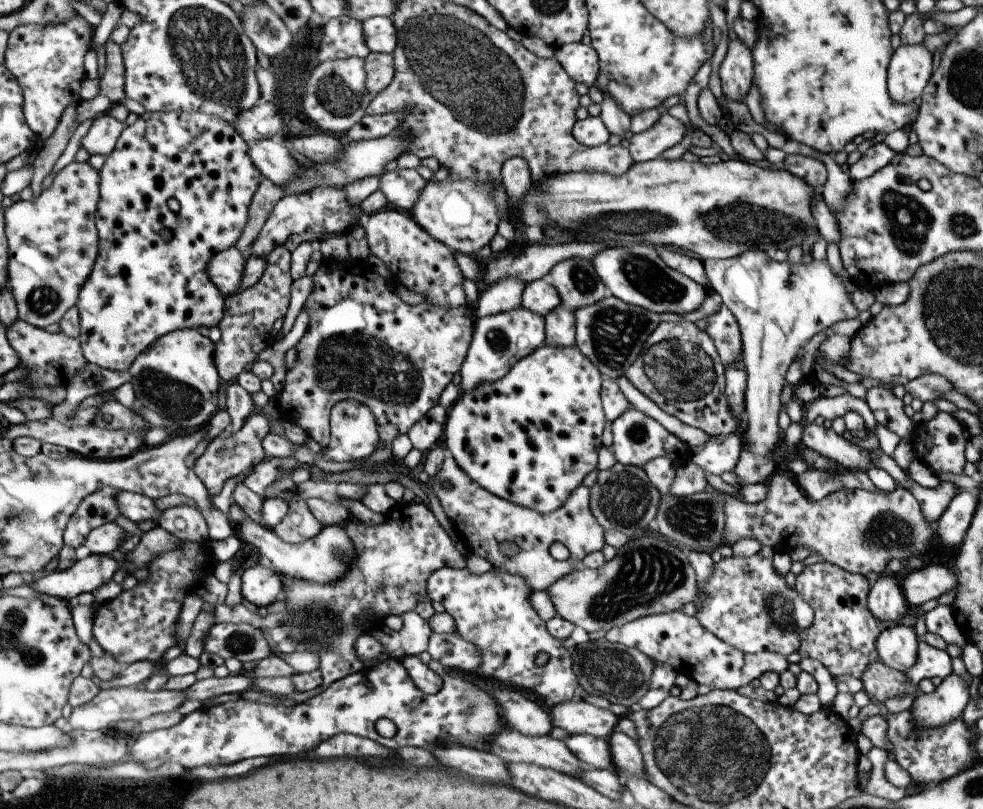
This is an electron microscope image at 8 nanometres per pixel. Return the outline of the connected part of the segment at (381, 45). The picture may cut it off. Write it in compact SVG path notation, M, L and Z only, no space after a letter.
M378 16L362 22L366 46L371 52L392 54L398 46L396 26L390 17Z

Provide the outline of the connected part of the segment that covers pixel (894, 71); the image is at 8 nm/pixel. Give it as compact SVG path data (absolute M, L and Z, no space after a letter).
M900 45L893 51L887 70L888 94L898 104L914 104L933 75L934 58L926 46Z

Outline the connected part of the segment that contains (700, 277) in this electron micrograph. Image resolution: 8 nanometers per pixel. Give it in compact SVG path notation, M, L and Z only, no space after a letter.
M653 245L653 247L656 249L658 256L670 268L677 270L684 276L688 276L688 278L691 278L703 287L709 288L708 276L706 276L703 261L699 258L691 258L686 256L686 254L682 254L682 252L678 252L678 250L670 250L672 246Z

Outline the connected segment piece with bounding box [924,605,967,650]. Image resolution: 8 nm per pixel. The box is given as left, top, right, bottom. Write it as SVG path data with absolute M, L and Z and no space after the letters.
M938 605L926 613L924 618L927 632L940 636L947 644L957 645L961 650L966 646L967 640L956 624L952 605Z

